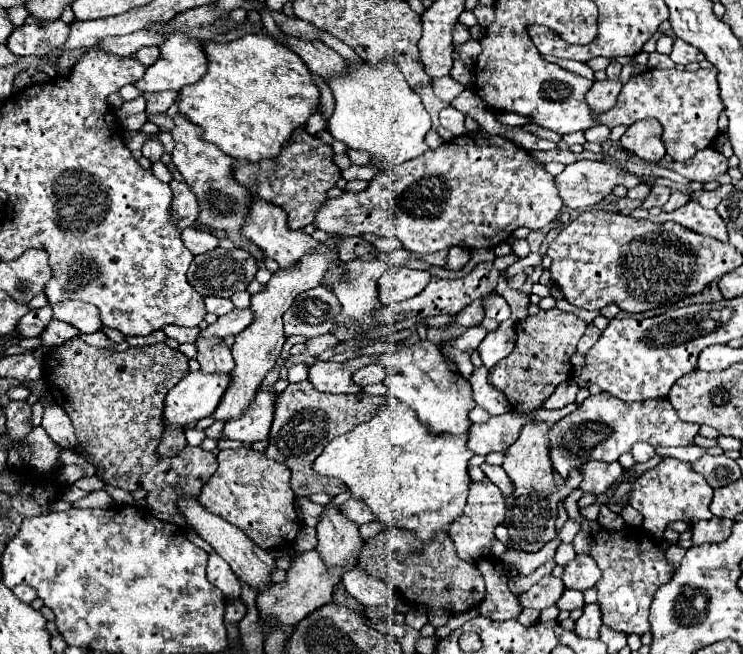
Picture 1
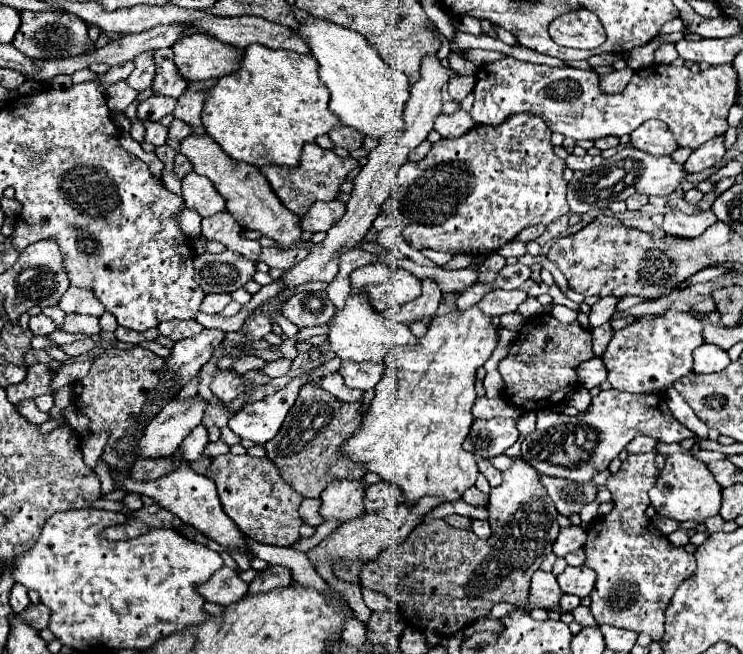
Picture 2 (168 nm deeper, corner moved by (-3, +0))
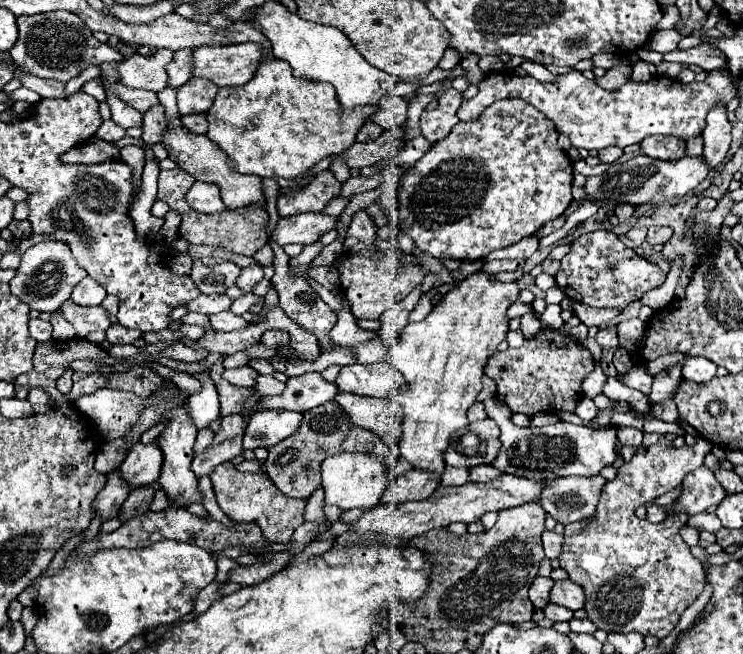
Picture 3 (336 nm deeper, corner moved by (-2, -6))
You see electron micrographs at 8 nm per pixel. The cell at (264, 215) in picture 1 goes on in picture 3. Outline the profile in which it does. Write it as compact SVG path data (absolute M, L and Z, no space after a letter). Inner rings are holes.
M172 128L164 134L162 138L164 146L168 148L168 156L188 174L192 174L194 180L200 182L214 182L220 186L222 192L222 200L230 210L238 210L250 204L260 204L264 202L264 186L262 186L262 178L260 176L244 176L234 172L228 156L208 138L208 136L196 136L192 132L188 132L186 128Z

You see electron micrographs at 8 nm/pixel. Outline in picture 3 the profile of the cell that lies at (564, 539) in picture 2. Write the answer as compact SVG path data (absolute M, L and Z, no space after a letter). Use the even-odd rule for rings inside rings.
M544 532L542 536L542 546L544 546L544 552L546 552L546 558L558 558L560 556L560 550L562 550L562 544L564 544L564 536L562 534L556 534L556 532Z

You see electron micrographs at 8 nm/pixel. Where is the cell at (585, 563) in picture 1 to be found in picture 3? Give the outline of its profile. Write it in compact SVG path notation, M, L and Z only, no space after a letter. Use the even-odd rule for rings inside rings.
M570 578L566 580L558 580L554 584L554 588L550 590L550 602L566 606L570 610L578 610L584 606L584 588L576 586Z

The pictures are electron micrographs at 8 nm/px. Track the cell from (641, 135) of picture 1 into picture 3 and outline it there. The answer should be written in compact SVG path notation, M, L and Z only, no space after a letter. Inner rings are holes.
M650 136L640 142L640 152L658 160L678 160L684 156L684 140L676 136Z

